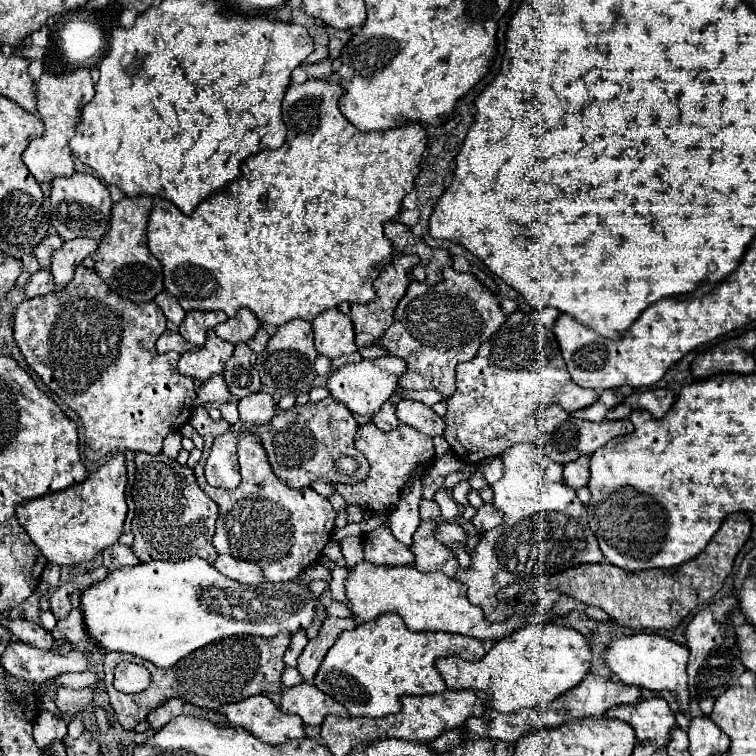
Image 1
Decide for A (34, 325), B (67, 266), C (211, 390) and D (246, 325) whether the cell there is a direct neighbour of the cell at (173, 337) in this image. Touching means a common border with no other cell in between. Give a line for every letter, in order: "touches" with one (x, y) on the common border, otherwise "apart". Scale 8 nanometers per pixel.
A: touches (167, 351)
B: apart
C: apart
D: apart

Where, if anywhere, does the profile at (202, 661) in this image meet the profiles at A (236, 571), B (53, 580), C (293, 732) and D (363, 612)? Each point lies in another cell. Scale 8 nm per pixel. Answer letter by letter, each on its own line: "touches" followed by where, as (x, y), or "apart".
A: apart
B: apart
C: touches (241, 699)
D: apart

